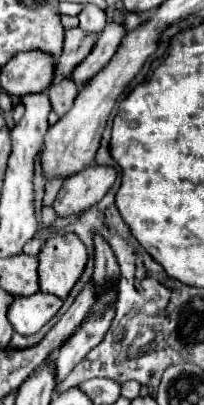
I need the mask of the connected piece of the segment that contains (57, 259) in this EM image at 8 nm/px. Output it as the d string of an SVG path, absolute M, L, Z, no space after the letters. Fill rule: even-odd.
M76 234L50 236L38 254L40 290L66 298L88 260L86 246Z

